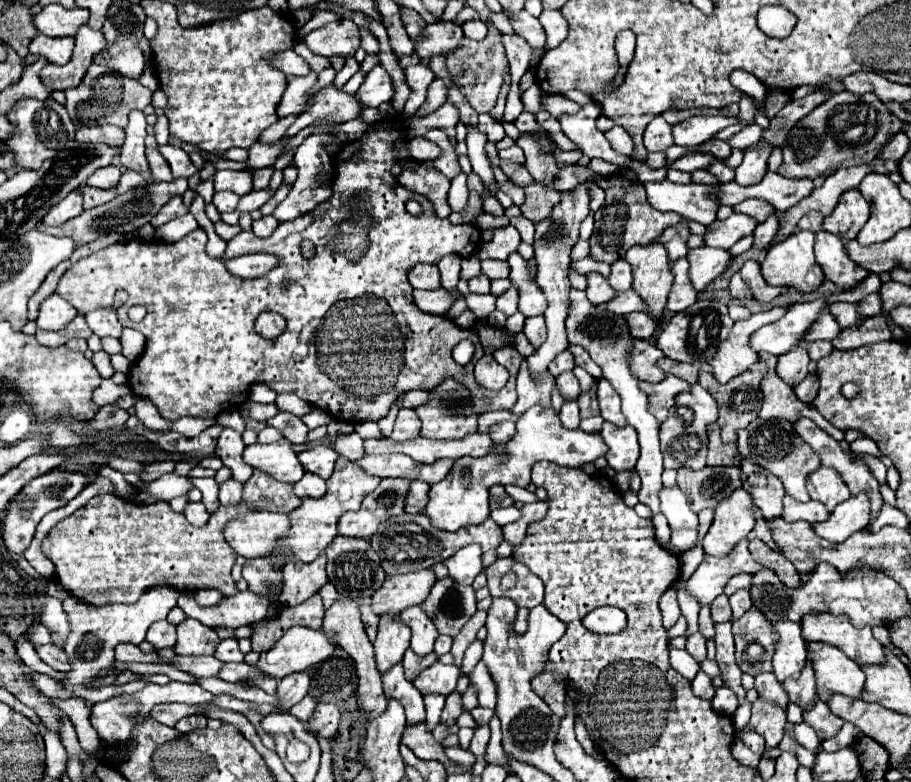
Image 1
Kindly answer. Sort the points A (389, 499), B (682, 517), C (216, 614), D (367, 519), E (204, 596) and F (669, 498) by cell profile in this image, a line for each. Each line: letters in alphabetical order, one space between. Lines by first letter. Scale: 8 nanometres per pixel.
A D
B F
C
E

